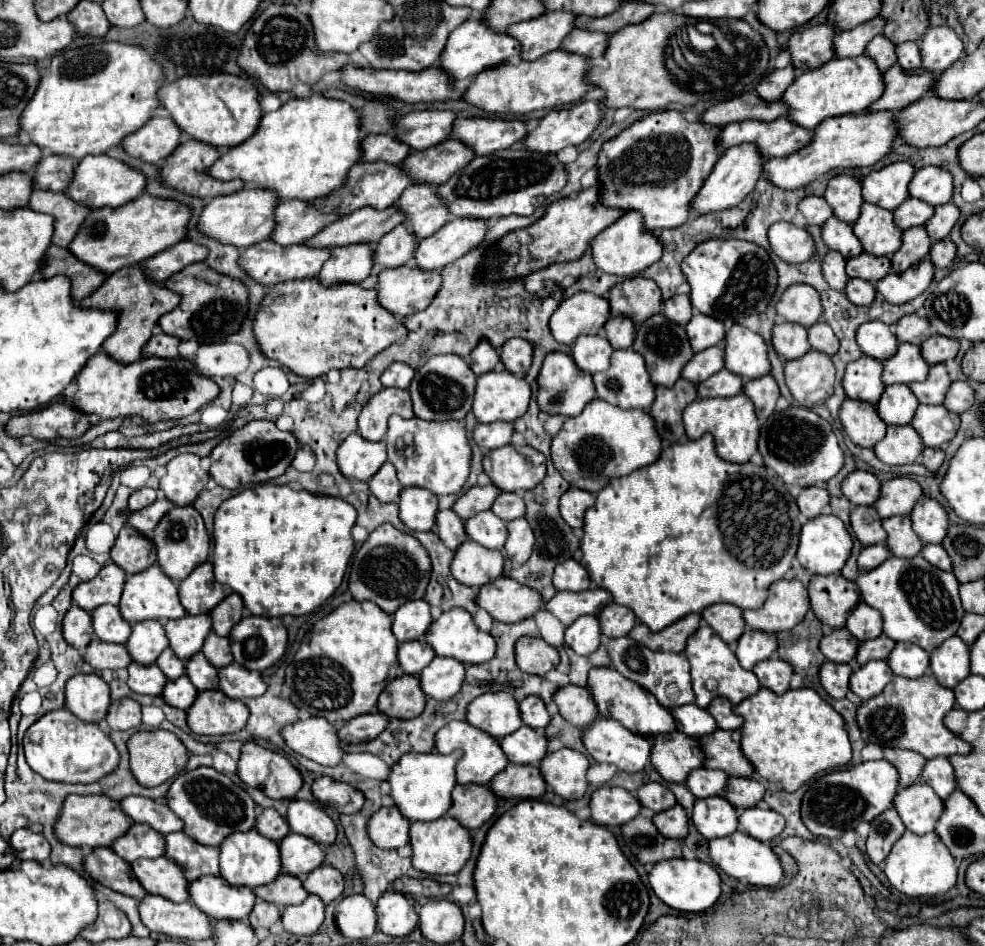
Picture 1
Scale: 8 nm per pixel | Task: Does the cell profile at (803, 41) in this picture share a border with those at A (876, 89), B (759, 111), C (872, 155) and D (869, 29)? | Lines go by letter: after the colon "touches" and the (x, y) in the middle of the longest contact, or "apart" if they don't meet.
A: touches (817, 67)
B: apart
C: apart
D: touches (833, 46)

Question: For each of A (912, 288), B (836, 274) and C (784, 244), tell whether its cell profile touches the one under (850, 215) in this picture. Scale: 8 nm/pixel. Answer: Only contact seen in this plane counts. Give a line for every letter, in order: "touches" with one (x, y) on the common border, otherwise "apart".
A: apart
B: apart
C: apart

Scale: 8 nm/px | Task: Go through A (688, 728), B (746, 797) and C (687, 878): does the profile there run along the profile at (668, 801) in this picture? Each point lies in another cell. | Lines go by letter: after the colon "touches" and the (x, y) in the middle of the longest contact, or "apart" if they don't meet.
A: apart
B: apart
C: apart

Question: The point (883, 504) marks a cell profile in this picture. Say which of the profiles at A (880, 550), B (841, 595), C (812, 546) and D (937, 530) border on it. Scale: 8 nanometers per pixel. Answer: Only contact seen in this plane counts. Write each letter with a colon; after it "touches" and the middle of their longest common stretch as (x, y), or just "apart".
A: apart
B: apart
C: apart
D: touches (915, 504)

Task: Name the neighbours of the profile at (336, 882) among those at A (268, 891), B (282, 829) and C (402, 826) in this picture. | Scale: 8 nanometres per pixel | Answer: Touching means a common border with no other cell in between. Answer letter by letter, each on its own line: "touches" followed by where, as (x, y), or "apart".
A: touches (303, 885)
B: apart
C: apart

